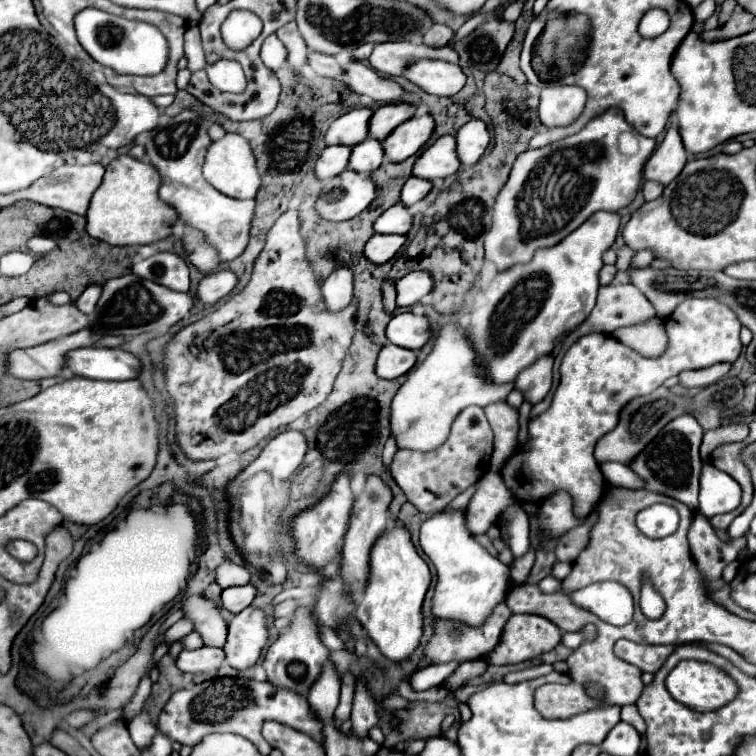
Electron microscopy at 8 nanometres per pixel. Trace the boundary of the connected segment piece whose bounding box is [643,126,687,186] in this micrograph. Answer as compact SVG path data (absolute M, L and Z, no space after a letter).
M671 126L665 134L665 140L657 146L657 150L647 160L643 178L667 186L671 180L679 176L685 164L687 164L687 152L683 148L677 128Z

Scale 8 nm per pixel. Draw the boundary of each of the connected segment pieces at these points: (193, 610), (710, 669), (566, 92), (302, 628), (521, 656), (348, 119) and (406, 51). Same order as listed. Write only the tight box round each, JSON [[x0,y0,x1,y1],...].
[[183,596,227,648],[667,660,739,712],[539,86,587,128],[263,608,329,696],[487,614,561,664],[327,108,375,146],[369,42,459,76]]

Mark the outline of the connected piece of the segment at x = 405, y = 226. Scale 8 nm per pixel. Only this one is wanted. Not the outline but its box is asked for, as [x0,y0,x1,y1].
[375,202,413,234]

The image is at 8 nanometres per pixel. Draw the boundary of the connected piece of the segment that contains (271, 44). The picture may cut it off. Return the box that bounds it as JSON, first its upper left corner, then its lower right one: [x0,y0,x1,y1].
[261,34,287,70]

